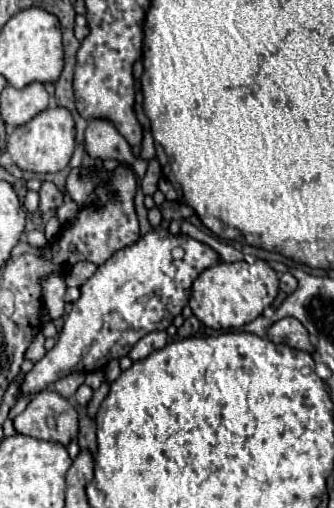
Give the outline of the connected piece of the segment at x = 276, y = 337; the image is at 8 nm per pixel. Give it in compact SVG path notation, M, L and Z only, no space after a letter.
M284 317L284 319L276 321L268 331L268 339L272 343L284 343L284 345L290 345L290 347L300 349L300 351L314 353L314 349L316 349L310 343L310 335L304 329L304 325L294 317Z

